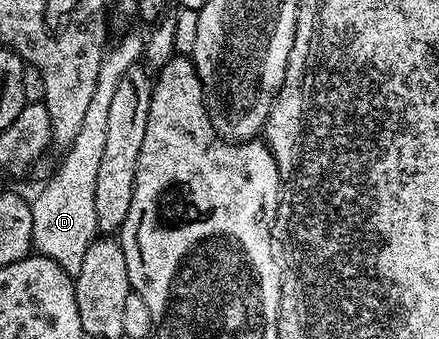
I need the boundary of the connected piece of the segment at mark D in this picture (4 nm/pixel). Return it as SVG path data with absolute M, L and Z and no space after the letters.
M128 35L117 47L107 48L102 65L98 69L98 85L94 85L94 97L90 97L90 106L86 109L86 117L82 120L82 129L78 131L78 137L72 142L72 146L63 152L64 161L60 168L53 170L47 176L44 188L37 193L36 199L31 200L32 216L34 217L34 229L32 230L32 245L39 254L50 257L62 265L62 269L75 277L82 269L82 261L86 258L86 249L90 249L93 239L97 238L98 213L94 213L94 185L97 185L98 165L101 164L102 155L105 152L106 124L109 118L110 101L113 100L114 91L118 83L130 68L137 66L144 50L144 39L141 36Z

